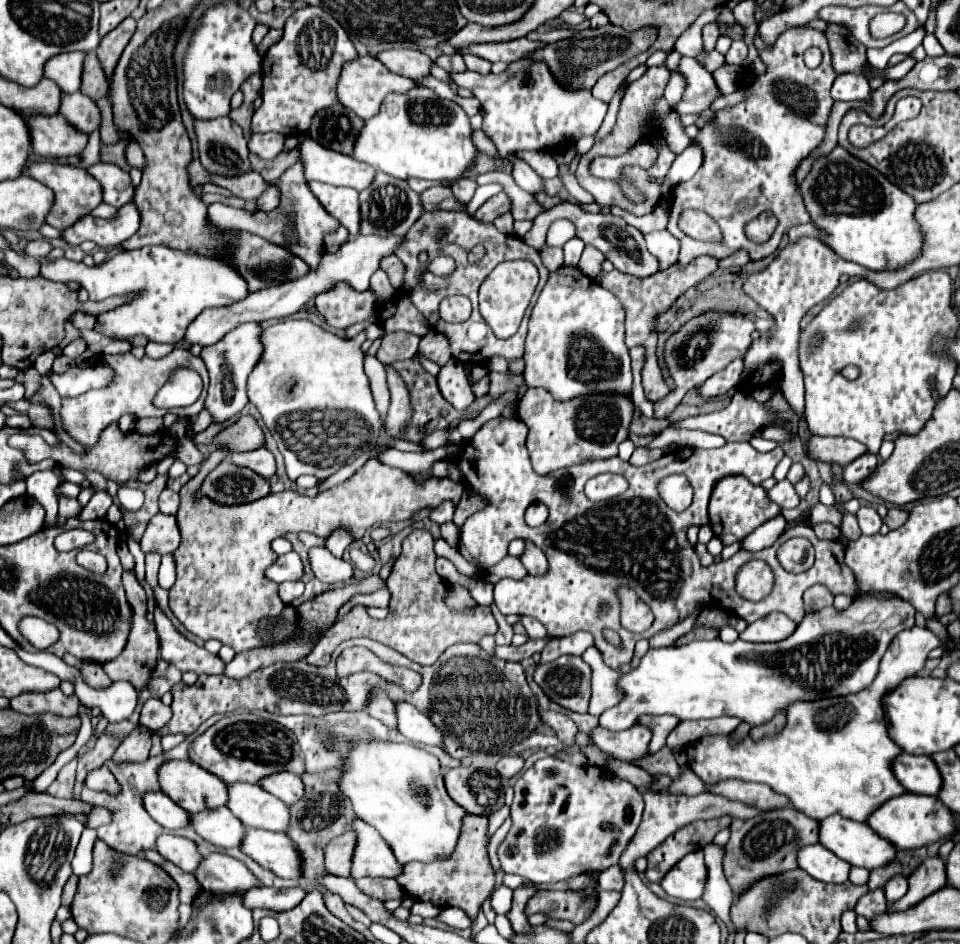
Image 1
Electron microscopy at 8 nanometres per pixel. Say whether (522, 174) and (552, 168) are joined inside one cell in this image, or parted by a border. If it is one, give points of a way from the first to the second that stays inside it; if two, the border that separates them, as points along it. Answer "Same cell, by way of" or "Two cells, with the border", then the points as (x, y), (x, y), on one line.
Two cells, with the border (515, 152), (517, 158), (520, 158), (522, 161), (524, 161), (524, 163), (527, 163), (543, 180)

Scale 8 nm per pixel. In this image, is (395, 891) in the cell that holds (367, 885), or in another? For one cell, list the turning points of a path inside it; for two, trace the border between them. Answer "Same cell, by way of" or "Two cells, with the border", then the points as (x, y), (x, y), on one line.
Same cell, by way of (392, 889)

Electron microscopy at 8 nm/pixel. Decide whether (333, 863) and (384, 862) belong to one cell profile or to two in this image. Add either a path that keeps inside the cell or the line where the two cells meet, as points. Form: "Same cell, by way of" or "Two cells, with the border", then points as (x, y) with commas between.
Two cells, with the border (349, 878), (350, 867), (352, 862), (352, 853), (354, 852), (356, 846), (356, 836), (355, 833), (351, 831)

